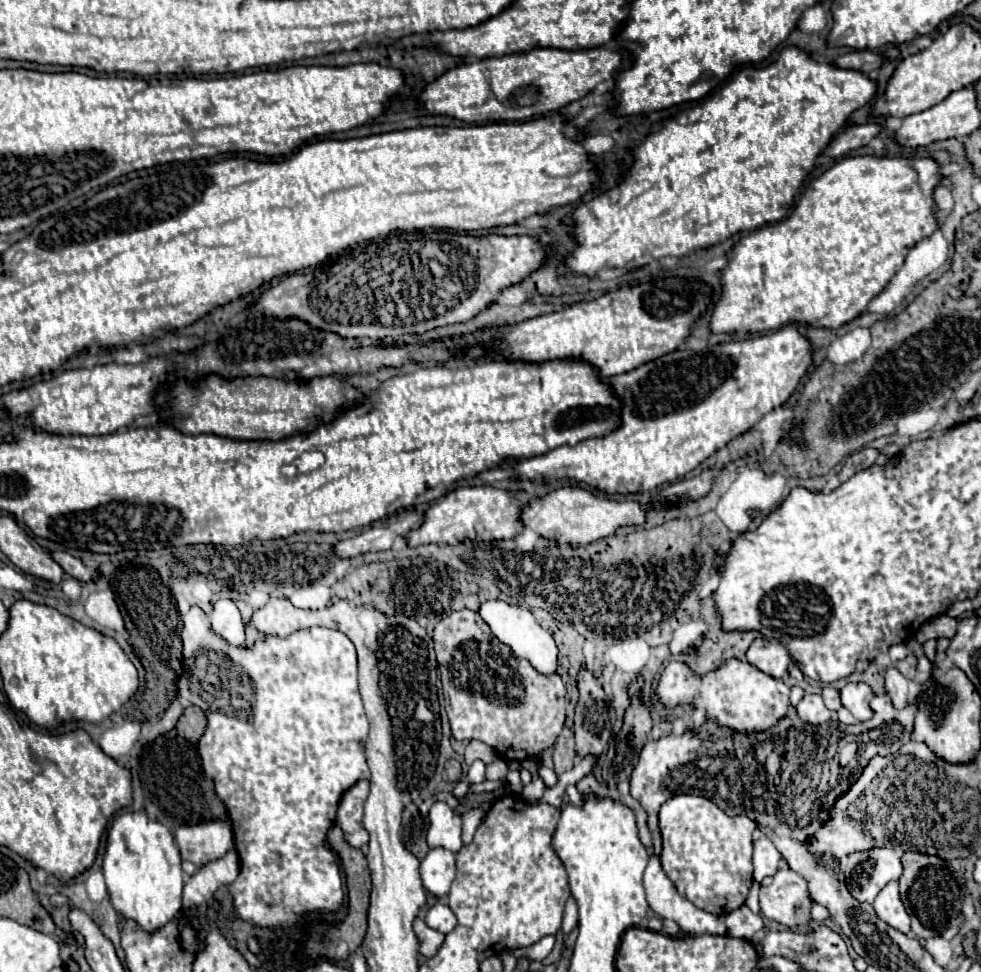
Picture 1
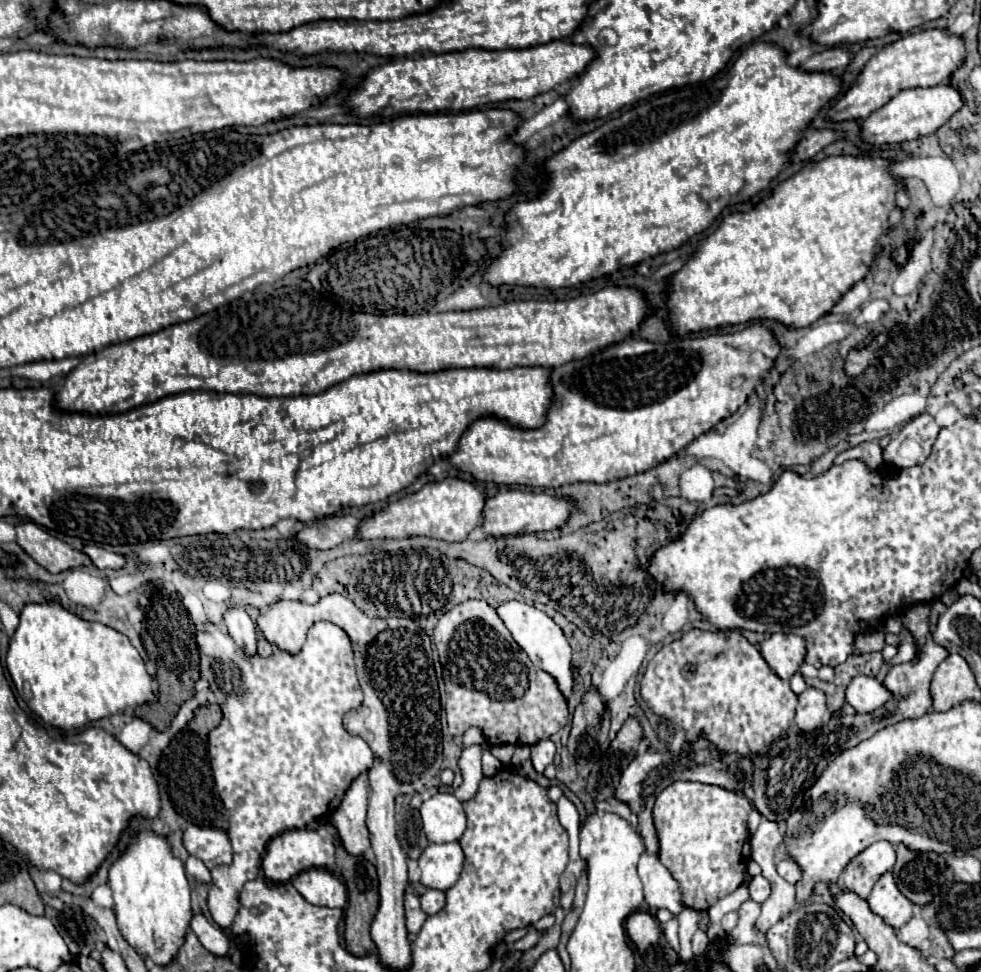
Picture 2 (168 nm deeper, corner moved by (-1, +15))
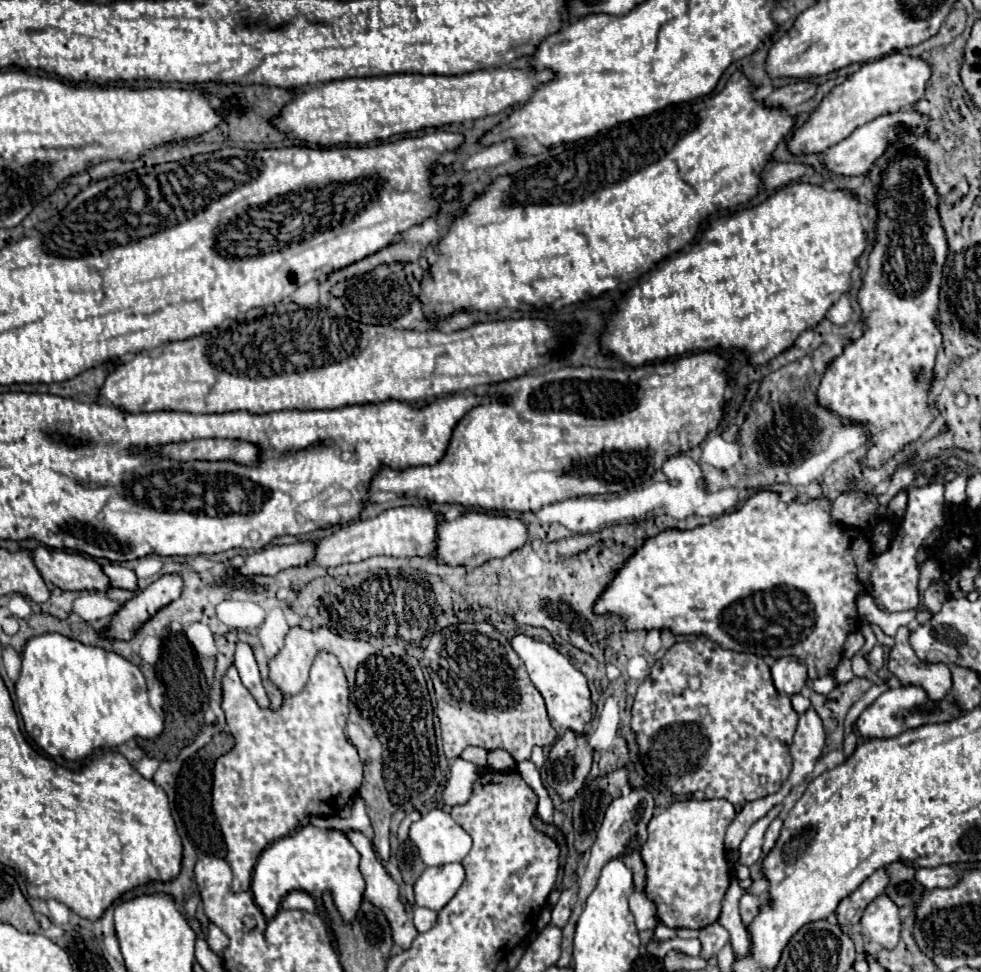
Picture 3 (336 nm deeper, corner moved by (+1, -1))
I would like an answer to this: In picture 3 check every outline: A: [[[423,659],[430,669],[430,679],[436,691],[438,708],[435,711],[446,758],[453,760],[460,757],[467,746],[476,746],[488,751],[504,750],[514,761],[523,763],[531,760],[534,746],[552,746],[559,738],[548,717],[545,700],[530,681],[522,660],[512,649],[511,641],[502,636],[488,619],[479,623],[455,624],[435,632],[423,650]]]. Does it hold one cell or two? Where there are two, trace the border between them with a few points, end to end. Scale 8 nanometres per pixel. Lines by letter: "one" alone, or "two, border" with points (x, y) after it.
A: one

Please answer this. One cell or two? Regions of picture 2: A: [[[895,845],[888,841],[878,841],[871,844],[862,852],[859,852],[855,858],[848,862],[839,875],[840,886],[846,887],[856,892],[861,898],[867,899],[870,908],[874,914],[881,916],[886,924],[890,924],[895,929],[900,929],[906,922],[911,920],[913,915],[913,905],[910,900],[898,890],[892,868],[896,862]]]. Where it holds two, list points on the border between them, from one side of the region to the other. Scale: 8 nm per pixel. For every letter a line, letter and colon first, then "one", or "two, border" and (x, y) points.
A: two, border (891, 871), (886, 871), (875, 882), (869, 891), (867, 899)

